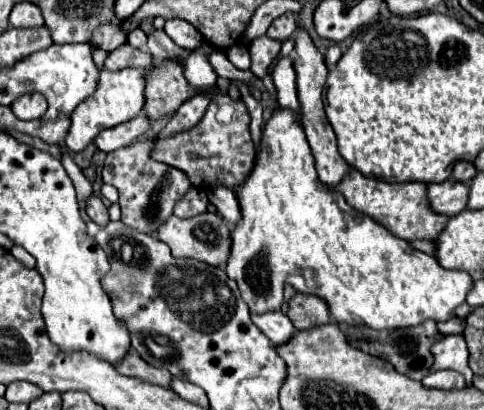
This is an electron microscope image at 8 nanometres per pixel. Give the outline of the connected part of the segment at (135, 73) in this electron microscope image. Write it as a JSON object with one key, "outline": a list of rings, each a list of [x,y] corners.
{"outline":[[[124,69],[124,71],[102,71],[100,75],[100,87],[96,89],[96,95],[88,97],[86,101],[76,107],[72,113],[72,131],[68,131],[66,147],[70,151],[82,151],[86,149],[100,131],[116,127],[120,123],[126,123],[142,113],[142,107],[146,103],[146,73],[140,69]]]}

